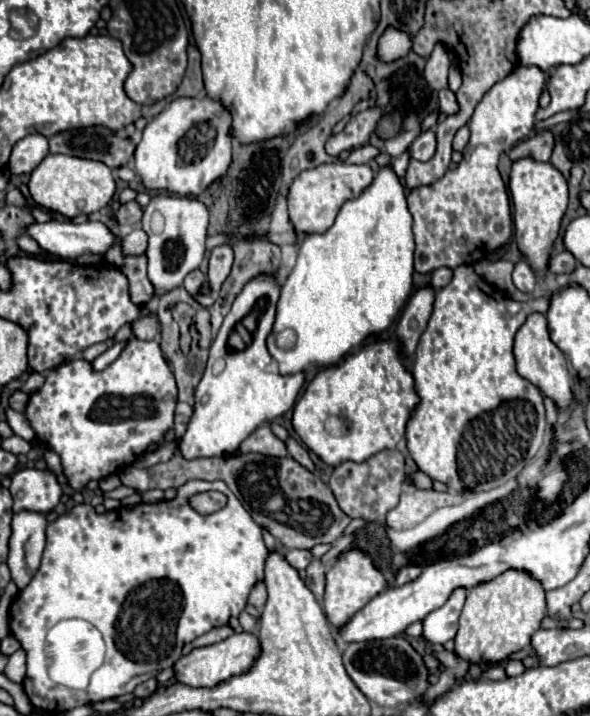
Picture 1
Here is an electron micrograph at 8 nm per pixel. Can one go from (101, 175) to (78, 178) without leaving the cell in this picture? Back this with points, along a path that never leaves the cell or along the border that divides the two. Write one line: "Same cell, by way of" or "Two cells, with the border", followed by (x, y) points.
Same cell, by way of (89, 176)

